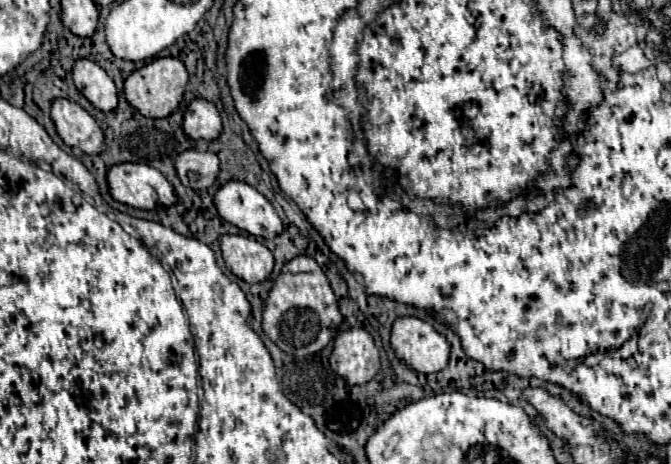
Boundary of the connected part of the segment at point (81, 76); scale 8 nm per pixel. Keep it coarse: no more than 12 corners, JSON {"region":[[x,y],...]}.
{"region":[[78,60],[76,88],[102,112],[118,106],[114,80]]}

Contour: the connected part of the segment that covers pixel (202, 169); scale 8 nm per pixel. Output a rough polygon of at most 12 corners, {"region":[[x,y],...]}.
{"region":[[186,150],[176,158],[184,186],[206,190],[216,182],[214,152]]}

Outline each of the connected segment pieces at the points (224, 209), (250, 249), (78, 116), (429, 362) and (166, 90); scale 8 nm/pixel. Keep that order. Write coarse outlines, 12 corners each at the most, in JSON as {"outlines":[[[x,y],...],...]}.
{"outlines":[[[246,182],[216,192],[224,220],[270,240],[284,230],[272,202]],[[226,234],[220,250],[230,272],[258,284],[274,256],[256,238]],[[54,100],[50,116],[64,144],[106,150],[104,130],[80,104]],[[398,318],[390,342],[416,372],[448,366],[450,342],[420,318]],[[156,58],[124,82],[126,100],[146,118],[170,116],[188,70]]]}

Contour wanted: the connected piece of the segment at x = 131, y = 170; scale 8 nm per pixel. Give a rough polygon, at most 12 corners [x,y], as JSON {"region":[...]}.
{"region":[[146,164],[108,172],[110,194],[132,208],[178,202],[166,176]]}

